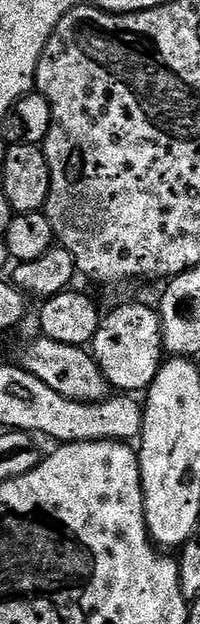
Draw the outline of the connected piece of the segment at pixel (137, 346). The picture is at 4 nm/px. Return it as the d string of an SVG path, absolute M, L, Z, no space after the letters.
M120 305L113 313L105 312L90 352L115 390L128 395L139 394L139 389L147 390L161 376L160 364L166 358L159 312L148 305Z

